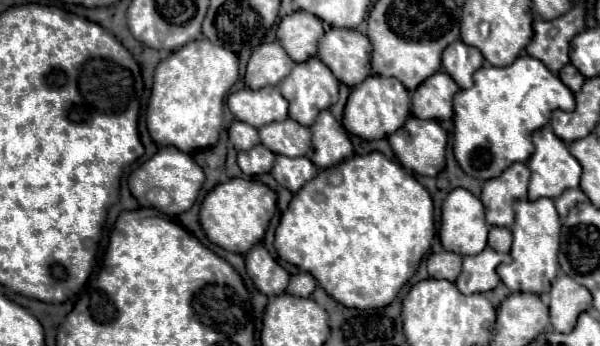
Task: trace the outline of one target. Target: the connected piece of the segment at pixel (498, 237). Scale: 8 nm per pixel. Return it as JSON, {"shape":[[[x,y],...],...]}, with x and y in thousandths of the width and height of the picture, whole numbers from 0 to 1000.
{"shape":[[[818,653],[815,711],[825,717],[828,728],[848,728],[852,723],[852,665],[842,653]]]}

